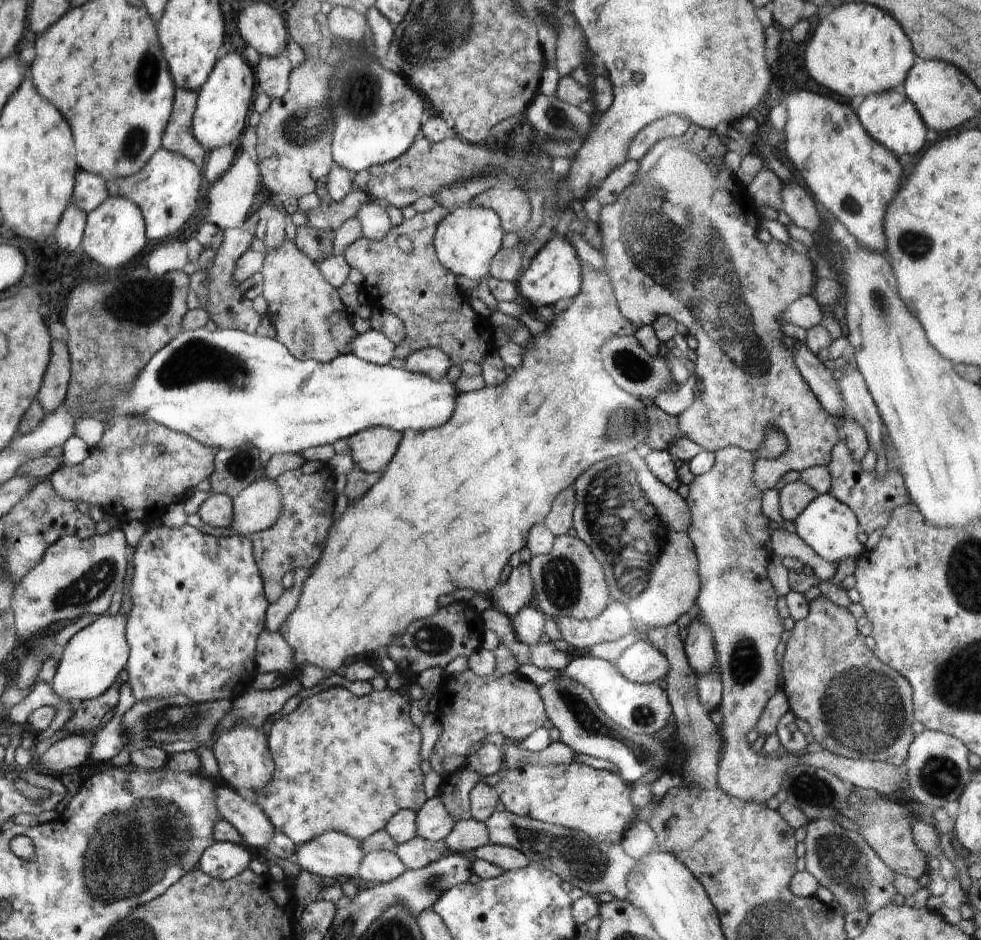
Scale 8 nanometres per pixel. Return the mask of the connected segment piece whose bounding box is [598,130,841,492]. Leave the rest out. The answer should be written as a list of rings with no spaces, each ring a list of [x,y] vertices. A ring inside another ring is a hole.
[[[702,130],[704,134],[698,136],[698,142],[696,142],[696,152],[706,152],[704,148],[710,148],[710,162],[702,162],[696,154],[690,152],[690,146],[682,146],[682,138],[670,138],[670,142],[662,140],[657,142],[650,151],[648,151],[640,160],[640,168],[634,175],[634,180],[630,182],[628,186],[620,194],[618,194],[617,201],[611,205],[604,205],[602,207],[599,216],[599,228],[603,236],[603,246],[606,246],[606,270],[608,270],[608,276],[612,278],[612,284],[614,284],[614,294],[616,294],[616,300],[618,300],[618,308],[620,312],[630,320],[634,322],[637,328],[643,327],[644,325],[652,325],[653,322],[661,316],[668,315],[673,318],[677,323],[684,324],[689,330],[689,334],[692,334],[696,340],[698,340],[698,347],[695,349],[698,358],[696,360],[696,372],[702,376],[702,383],[696,388],[696,396],[694,397],[693,404],[686,409],[685,412],[678,414],[677,417],[669,415],[660,410],[660,407],[653,407],[648,409],[648,422],[646,422],[646,434],[645,441],[651,446],[654,451],[668,451],[673,441],[677,438],[677,434],[684,437],[688,437],[691,441],[699,444],[705,451],[715,453],[716,451],[723,449],[724,447],[732,445],[733,447],[740,447],[744,450],[754,452],[762,444],[763,438],[765,437],[765,430],[771,427],[772,429],[779,430],[787,440],[787,449],[777,459],[764,459],[762,457],[757,458],[753,468],[753,481],[758,487],[760,492],[773,489],[776,484],[781,480],[787,472],[790,470],[798,470],[802,472],[808,467],[827,466],[831,461],[831,452],[834,445],[841,439],[840,430],[837,426],[837,421],[833,416],[830,416],[825,411],[825,408],[820,404],[820,401],[816,398],[816,395],[812,392],[810,385],[803,379],[800,371],[796,368],[796,363],[793,361],[793,354],[791,349],[786,347],[783,338],[785,335],[782,333],[782,322],[784,322],[784,315],[786,309],[796,299],[806,295],[812,295],[814,287],[817,285],[817,276],[815,275],[815,265],[813,261],[806,255],[797,253],[790,247],[789,244],[766,244],[760,241],[757,237],[756,231],[761,227],[760,217],[758,213],[758,206],[755,204],[750,195],[746,198],[746,202],[740,202],[736,204],[736,230],[708,230],[712,226],[720,226],[716,222],[720,222],[720,218],[726,218],[724,214],[720,214],[722,210],[728,212],[728,206],[722,208],[722,206],[714,206],[712,204],[712,196],[716,194],[718,188],[726,188],[730,190],[730,186],[734,186],[734,182],[730,182],[726,176],[726,170],[722,170],[722,156],[726,152],[726,146],[724,143],[718,142],[718,136],[710,130]]]

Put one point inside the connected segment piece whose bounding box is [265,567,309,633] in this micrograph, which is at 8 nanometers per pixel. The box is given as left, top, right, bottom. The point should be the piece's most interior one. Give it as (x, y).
(276, 613)

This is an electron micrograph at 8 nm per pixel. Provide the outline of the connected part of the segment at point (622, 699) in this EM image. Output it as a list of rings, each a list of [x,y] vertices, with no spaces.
[[[576,653],[563,668],[561,674],[578,681],[585,686],[595,698],[600,710],[616,724],[636,734],[655,735],[658,731],[668,728],[672,723],[673,710],[666,691],[657,683],[640,684],[628,680],[611,662]]]

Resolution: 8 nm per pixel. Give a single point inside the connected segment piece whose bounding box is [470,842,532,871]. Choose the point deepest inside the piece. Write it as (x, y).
(509, 858)

